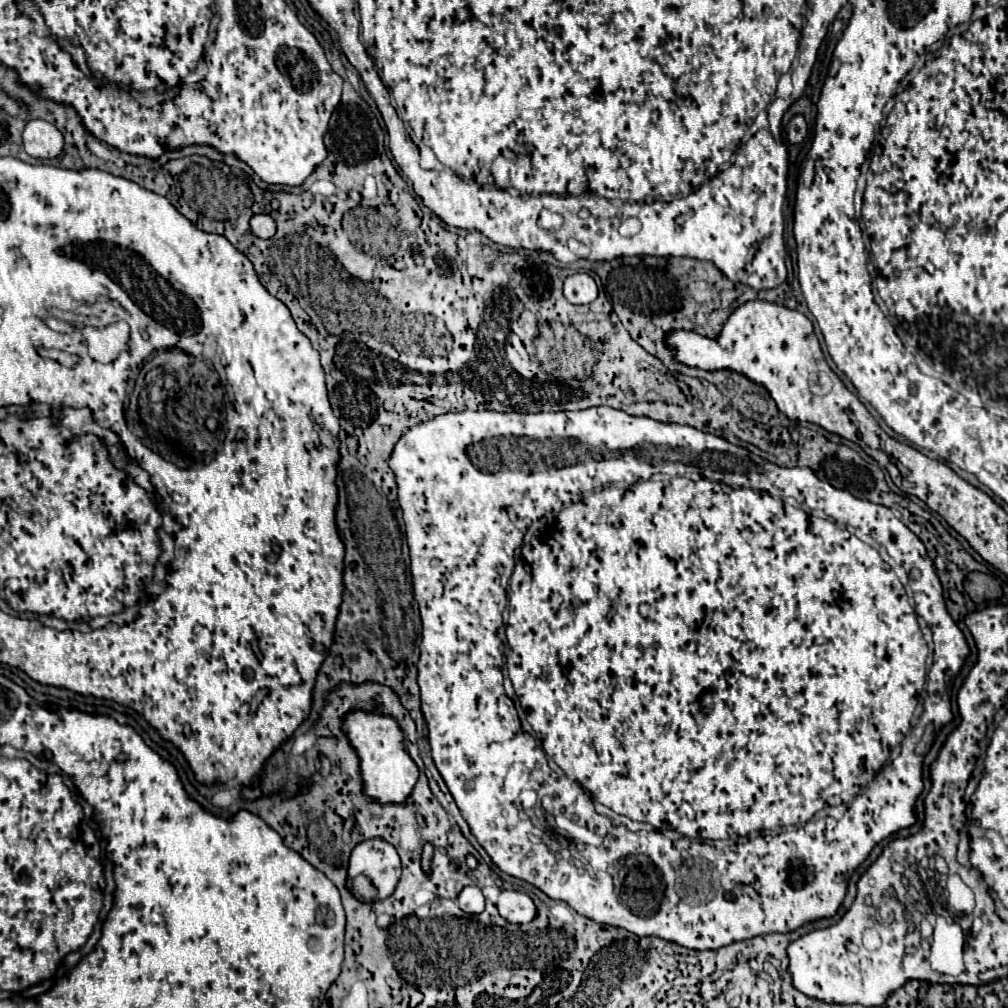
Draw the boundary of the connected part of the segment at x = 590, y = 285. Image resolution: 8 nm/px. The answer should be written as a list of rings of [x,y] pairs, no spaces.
[[[573,274],[563,284],[563,294],[571,304],[589,304],[597,298],[597,284],[589,274]]]

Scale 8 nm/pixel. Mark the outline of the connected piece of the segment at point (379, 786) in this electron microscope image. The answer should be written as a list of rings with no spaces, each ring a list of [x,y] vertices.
[[[351,710],[343,716],[341,724],[349,744],[357,752],[361,760],[361,782],[363,782],[363,794],[371,798],[377,804],[399,804],[405,806],[407,798],[413,792],[413,786],[417,784],[419,770],[413,770],[417,766],[409,752],[403,746],[405,734],[397,720],[393,716],[381,714],[377,710]]]

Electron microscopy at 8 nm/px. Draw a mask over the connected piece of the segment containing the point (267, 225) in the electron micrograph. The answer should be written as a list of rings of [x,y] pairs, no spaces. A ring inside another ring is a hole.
[[[267,214],[253,215],[250,220],[250,226],[253,233],[262,239],[269,239],[274,236],[276,232],[276,224],[273,218],[269,218]]]

